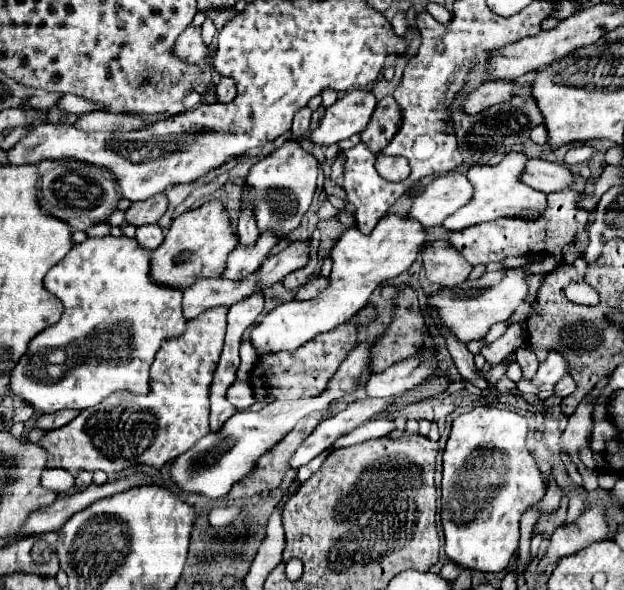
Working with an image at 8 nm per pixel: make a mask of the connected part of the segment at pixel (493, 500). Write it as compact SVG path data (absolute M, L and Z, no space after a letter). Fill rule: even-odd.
M478 407L472 413L464 413L452 421L444 451L442 475L442 527L446 535L446 555L450 561L484 573L498 573L508 567L512 555L518 549L522 515L546 493L540 469L526 447L526 435L526 419L518 413L510 413L508 409Z

